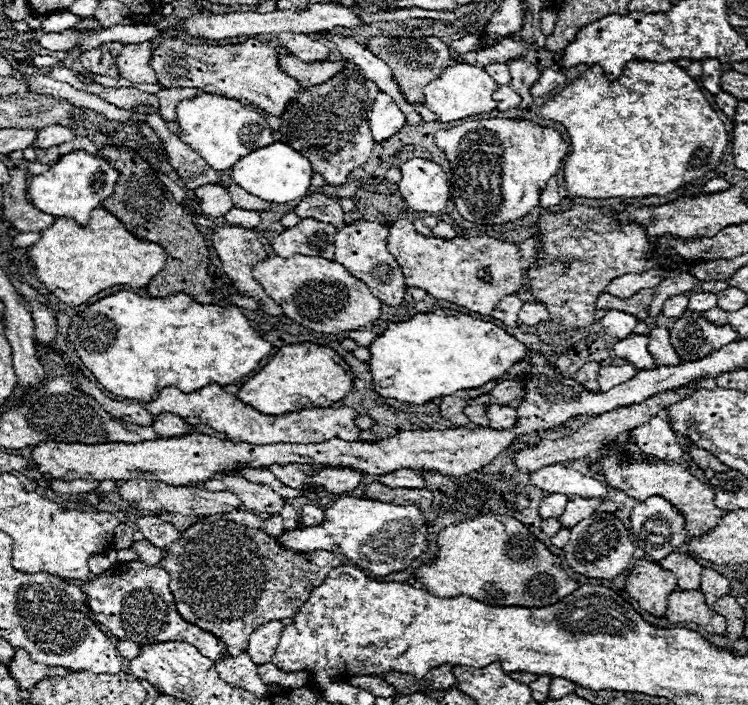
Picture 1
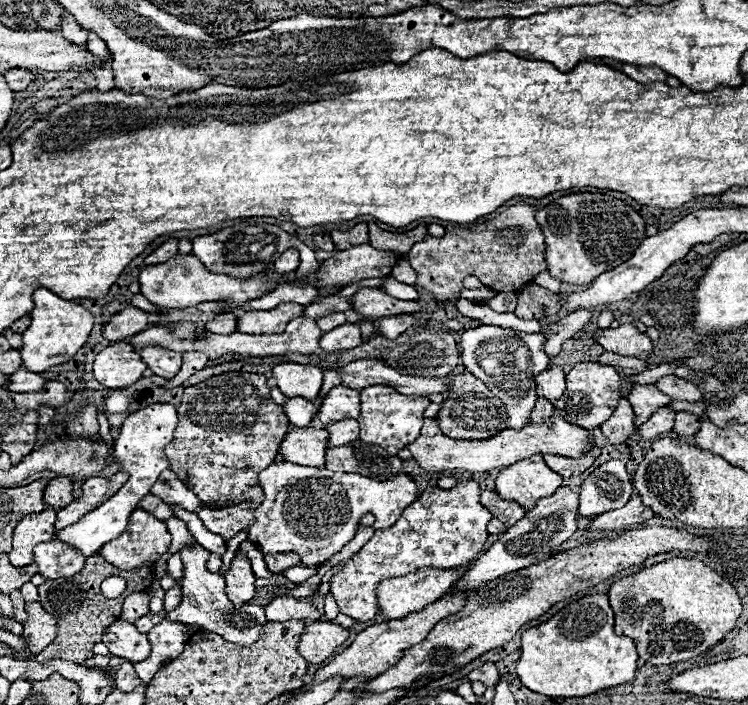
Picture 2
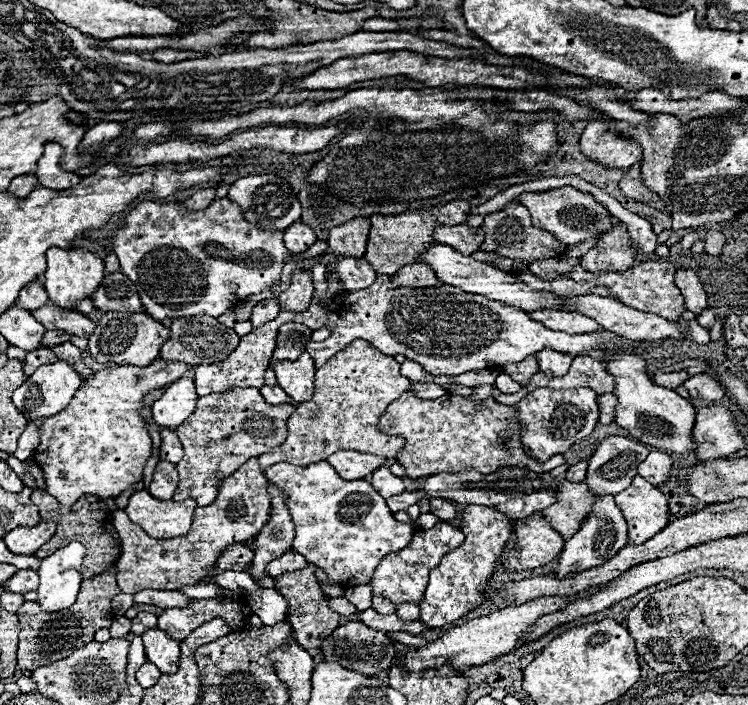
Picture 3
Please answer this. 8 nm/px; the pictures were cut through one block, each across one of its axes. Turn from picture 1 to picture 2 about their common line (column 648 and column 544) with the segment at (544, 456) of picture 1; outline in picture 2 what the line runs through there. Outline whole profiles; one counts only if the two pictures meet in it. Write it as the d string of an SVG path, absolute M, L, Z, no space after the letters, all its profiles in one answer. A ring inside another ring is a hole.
M538 398L536 406L534 406L532 414L530 414L530 420L532 420L532 422L542 422L542 420L546 420L546 418L552 416L552 410L554 410L554 406L552 406L550 400Z

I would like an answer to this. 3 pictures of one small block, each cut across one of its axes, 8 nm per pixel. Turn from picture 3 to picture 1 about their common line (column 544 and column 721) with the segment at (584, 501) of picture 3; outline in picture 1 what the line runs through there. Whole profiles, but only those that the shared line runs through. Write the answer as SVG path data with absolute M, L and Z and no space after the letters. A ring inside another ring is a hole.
M608 454L600 462L600 470L604 472L608 486L622 490L630 498L646 500L650 496L664 496L672 506L682 510L686 518L686 530L692 536L702 536L710 532L718 524L718 520L726 514L726 510L714 504L714 486L710 486L708 482L700 482L694 474L690 474L680 464L666 464L662 460L656 460L652 464L644 464L644 462L628 464L628 462L622 462L618 456Z

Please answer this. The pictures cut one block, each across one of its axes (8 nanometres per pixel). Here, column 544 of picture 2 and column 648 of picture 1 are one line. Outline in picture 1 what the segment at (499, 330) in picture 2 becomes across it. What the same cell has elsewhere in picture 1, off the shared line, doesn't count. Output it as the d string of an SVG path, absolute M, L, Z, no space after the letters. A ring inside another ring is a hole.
M632 334L626 340L620 340L618 344L614 344L614 354L630 364L634 364L634 368L638 370L652 370L656 368L654 358L648 352L648 336L642 334Z

